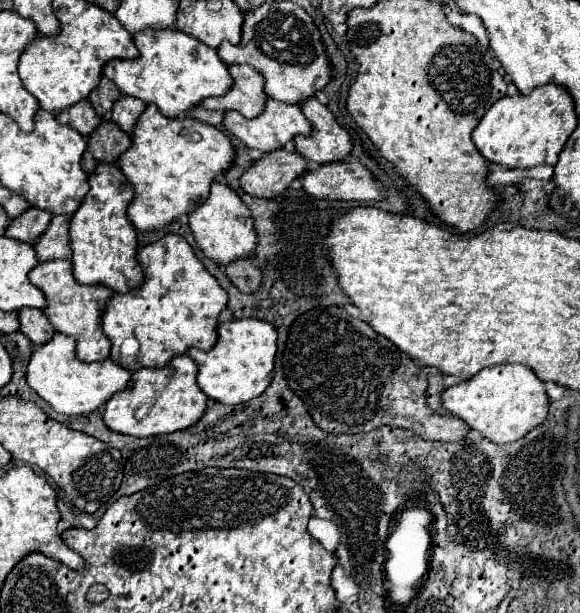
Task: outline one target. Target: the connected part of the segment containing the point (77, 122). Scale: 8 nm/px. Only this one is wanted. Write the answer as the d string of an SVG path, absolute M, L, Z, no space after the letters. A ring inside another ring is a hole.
M88 101L74 103L74 107L66 107L66 109L58 111L56 119L60 123L74 127L84 137L90 135L90 131L94 131L94 127L98 127L98 123L102 123L102 117L96 115L96 111L92 109L92 105Z

